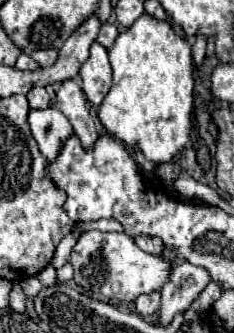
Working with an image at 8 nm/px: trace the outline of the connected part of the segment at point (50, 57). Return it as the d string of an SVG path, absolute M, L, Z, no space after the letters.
M41 49L41 51L35 51L31 57L37 63L41 63L41 67L51 67L57 59L57 49Z

